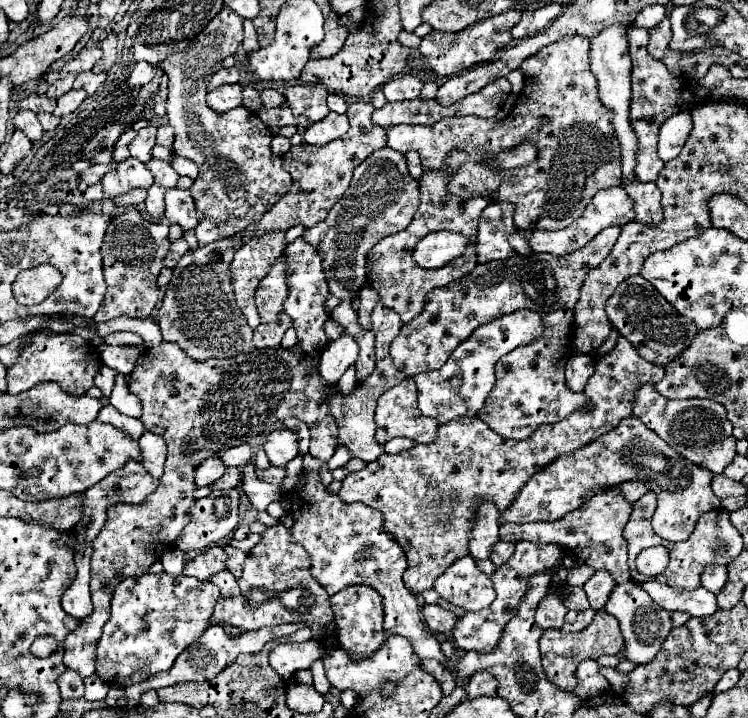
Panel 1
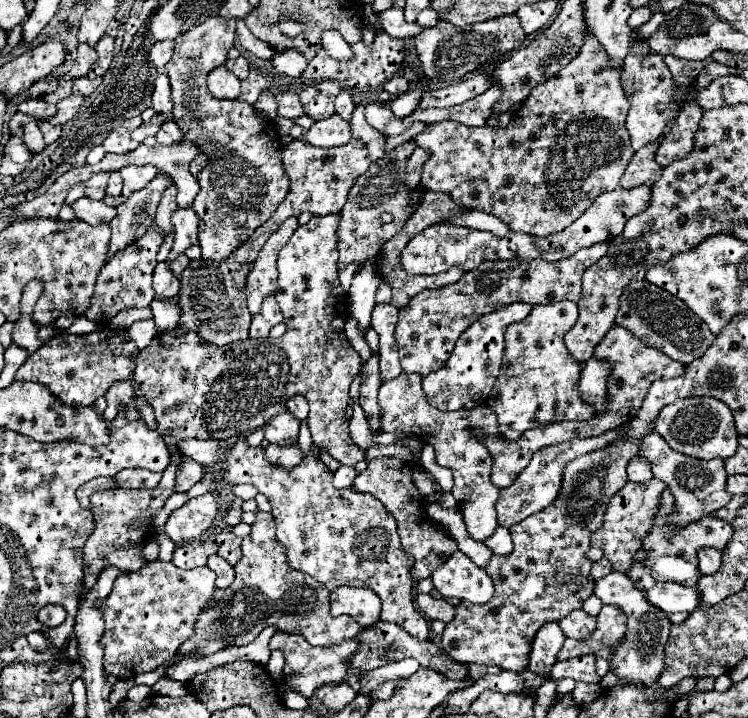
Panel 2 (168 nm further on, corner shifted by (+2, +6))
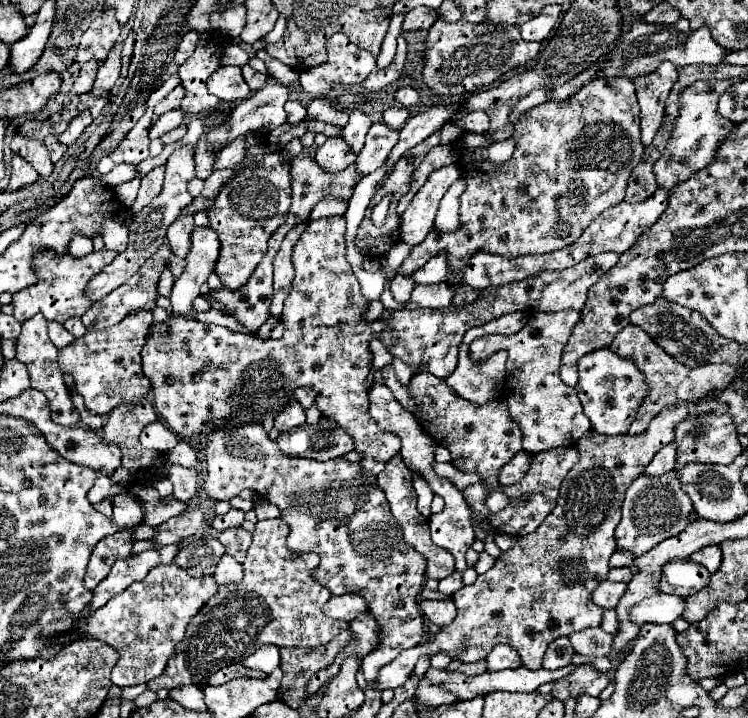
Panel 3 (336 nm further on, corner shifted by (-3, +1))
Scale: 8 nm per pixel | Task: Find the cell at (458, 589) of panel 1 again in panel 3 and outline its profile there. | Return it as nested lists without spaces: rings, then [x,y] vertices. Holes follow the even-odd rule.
[[[454,571],[452,575],[448,575],[448,577],[444,577],[444,579],[440,581],[438,591],[450,597],[450,595],[454,595],[458,589],[462,589],[462,587],[464,587],[464,583],[462,583],[462,573]]]

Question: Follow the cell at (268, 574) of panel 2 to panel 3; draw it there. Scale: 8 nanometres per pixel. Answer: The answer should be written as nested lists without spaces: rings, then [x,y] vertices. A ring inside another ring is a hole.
[[[282,519],[256,523],[252,545],[242,563],[242,581],[220,587],[218,595],[222,601],[212,597],[206,607],[194,615],[166,671],[146,683],[150,691],[200,683],[206,675],[230,663],[240,663],[266,643],[278,647],[320,647],[350,627],[350,623],[334,621],[322,613],[324,603],[330,599],[330,591],[312,579],[312,571],[318,567],[320,559],[315,553],[290,553],[286,549],[288,531]]]

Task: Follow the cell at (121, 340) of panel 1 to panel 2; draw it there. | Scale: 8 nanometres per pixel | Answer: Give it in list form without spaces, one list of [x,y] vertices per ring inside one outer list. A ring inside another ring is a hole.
[[[139,320],[135,322],[129,330],[127,330],[129,338],[133,338],[133,342],[139,346],[139,348],[145,348],[149,346],[149,342],[153,340],[153,336],[157,334],[155,330],[155,322],[153,320]]]

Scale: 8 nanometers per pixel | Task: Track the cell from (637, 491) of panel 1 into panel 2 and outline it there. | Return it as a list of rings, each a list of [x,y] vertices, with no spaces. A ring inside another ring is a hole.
[[[633,458],[629,462],[629,466],[627,466],[627,476],[629,476],[631,482],[639,482],[639,484],[649,482],[653,478],[649,460],[645,460],[645,458]]]

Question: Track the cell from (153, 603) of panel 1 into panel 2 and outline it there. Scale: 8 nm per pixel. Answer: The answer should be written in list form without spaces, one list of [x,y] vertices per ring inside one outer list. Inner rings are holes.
[[[147,562],[137,572],[125,572],[115,580],[111,594],[95,606],[103,614],[105,672],[117,680],[131,680],[141,672],[171,662],[177,648],[193,634],[197,614],[207,606],[215,590],[215,574],[207,566],[181,570],[173,562]]]

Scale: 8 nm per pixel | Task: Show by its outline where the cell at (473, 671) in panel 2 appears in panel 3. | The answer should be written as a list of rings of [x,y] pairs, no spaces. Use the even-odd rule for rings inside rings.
[[[496,645],[492,653],[486,657],[488,669],[486,671],[502,671],[502,669],[518,669],[522,667],[522,661],[514,649],[508,645]]]

